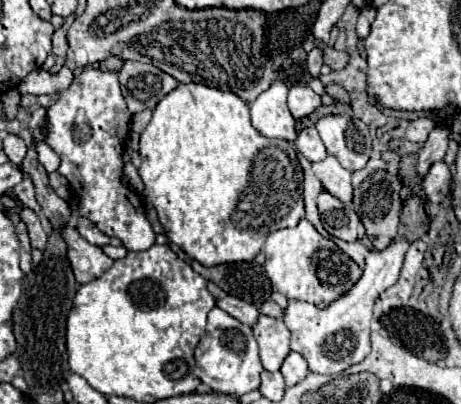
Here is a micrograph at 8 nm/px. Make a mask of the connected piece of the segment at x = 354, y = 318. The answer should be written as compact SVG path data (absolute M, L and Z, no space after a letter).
M396 238L384 252L368 254L368 264L362 278L354 284L350 292L332 302L328 308L316 308L308 302L290 300L284 312L284 324L292 332L290 348L300 352L308 362L308 368L316 374L336 376L342 374L348 366L362 362L370 352L370 320L372 308L380 292L390 288L400 274L404 254L408 250L408 240Z

